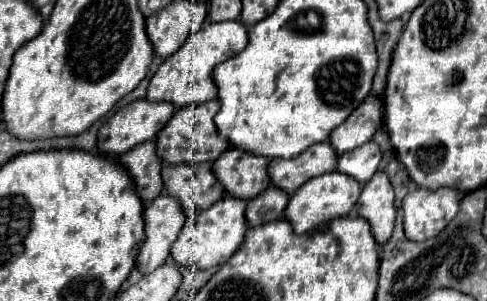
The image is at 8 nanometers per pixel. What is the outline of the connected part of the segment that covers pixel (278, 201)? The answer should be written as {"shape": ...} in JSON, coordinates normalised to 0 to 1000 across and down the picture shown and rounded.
{"shape":[[[552,618],[544,638],[536,638],[536,651],[507,671],[503,724],[511,731],[511,751],[528,751],[528,744],[544,744],[552,731],[577,724],[589,684],[589,664],[593,651],[585,638]]]}

